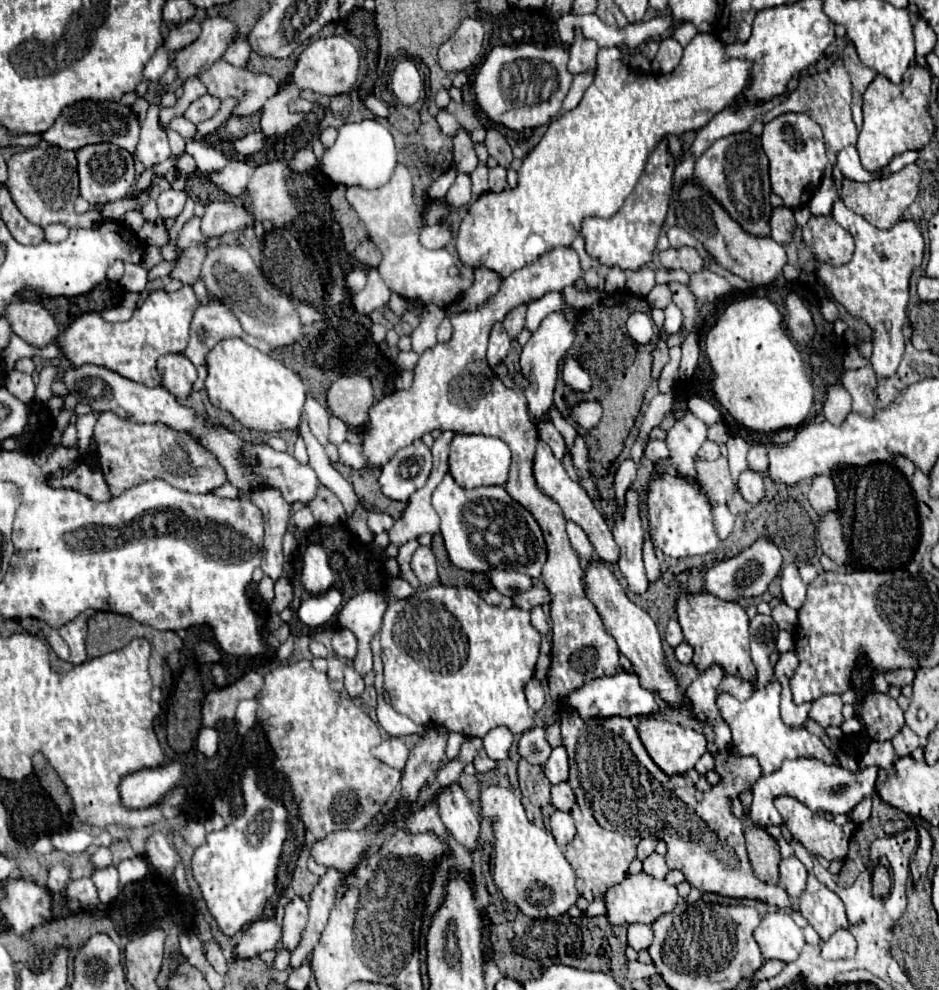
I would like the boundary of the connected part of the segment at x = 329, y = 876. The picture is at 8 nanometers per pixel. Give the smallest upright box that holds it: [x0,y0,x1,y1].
[289,868,345,968]

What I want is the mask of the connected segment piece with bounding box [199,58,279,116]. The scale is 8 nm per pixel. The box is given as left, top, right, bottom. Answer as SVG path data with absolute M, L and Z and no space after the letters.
M223 58L215 60L209 70L201 72L199 80L207 86L209 94L219 96L221 100L227 96L241 98L239 106L233 110L233 114L239 116L255 114L271 96L275 96L275 92L279 92L279 86L271 76L231 66Z

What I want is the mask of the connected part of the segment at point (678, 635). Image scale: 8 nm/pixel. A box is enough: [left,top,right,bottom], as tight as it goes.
[665,618,683,648]

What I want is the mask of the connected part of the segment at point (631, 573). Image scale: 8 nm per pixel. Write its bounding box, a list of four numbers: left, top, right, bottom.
[613,490,649,594]

